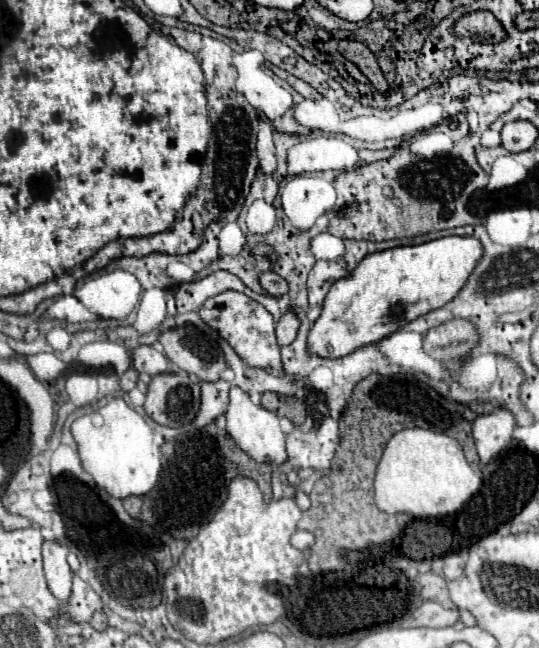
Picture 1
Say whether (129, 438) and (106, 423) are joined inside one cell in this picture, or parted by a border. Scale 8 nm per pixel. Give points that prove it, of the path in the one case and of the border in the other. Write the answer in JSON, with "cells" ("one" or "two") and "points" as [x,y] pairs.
{"cells":"one","points":[[117,433]]}

